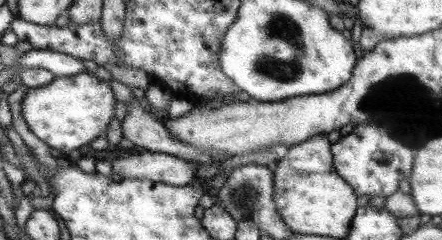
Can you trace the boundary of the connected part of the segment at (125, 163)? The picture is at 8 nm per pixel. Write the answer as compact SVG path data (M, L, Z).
M149 151L111 159L113 173L123 178L149 179L153 182L173 184L175 187L193 184L199 170L179 156Z

